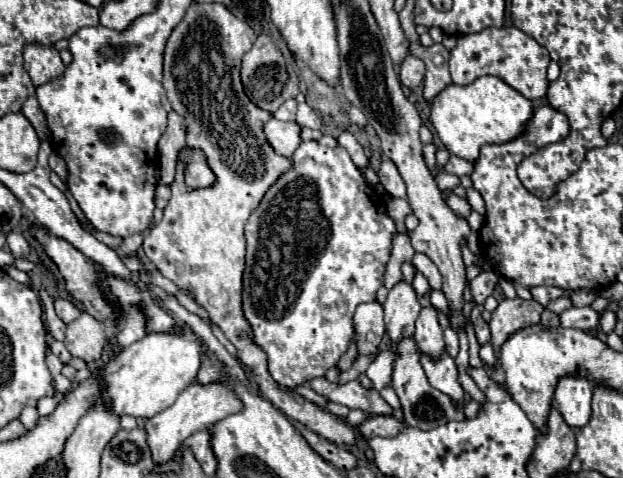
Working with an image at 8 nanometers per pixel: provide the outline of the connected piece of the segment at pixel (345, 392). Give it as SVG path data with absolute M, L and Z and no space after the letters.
M324 377L308 383L316 393L328 397L334 403L346 405L348 409L362 409L368 415L392 415L394 409L378 395L376 389L364 389L358 381L346 385L328 383Z

